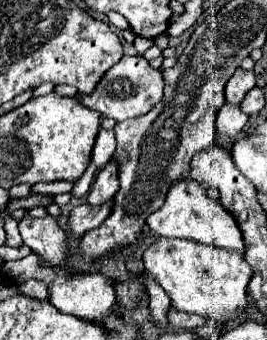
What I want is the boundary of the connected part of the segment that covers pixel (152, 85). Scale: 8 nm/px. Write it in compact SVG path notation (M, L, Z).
M122 56L120 62L114 64L114 68L110 68L104 74L104 78L100 80L94 92L90 96L78 96L78 100L84 106L100 112L102 116L122 122L126 118L142 116L150 112L150 108L154 108L162 100L162 96L164 96L162 70L154 70L142 56Z

